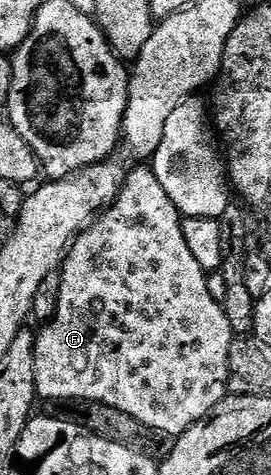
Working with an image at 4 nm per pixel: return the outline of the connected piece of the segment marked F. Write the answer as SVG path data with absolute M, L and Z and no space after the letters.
M131 168L126 174L126 182L113 205L105 210L88 226L83 233L78 234L70 243L66 251L66 260L60 266L62 282L60 283L60 303L56 307L53 319L37 330L34 339L36 351L36 387L38 397L50 403L60 401L99 401L108 407L116 407L132 419L140 419L148 427L161 433L177 435L188 431L200 419L204 419L214 410L222 400L228 396L226 384L228 383L228 351L236 340L235 333L228 325L228 318L223 306L212 299L208 291L207 272L196 263L192 251L188 251L188 243L184 239L182 222L184 218L178 208L168 199L168 191L160 187L160 179L156 179L153 168Z

